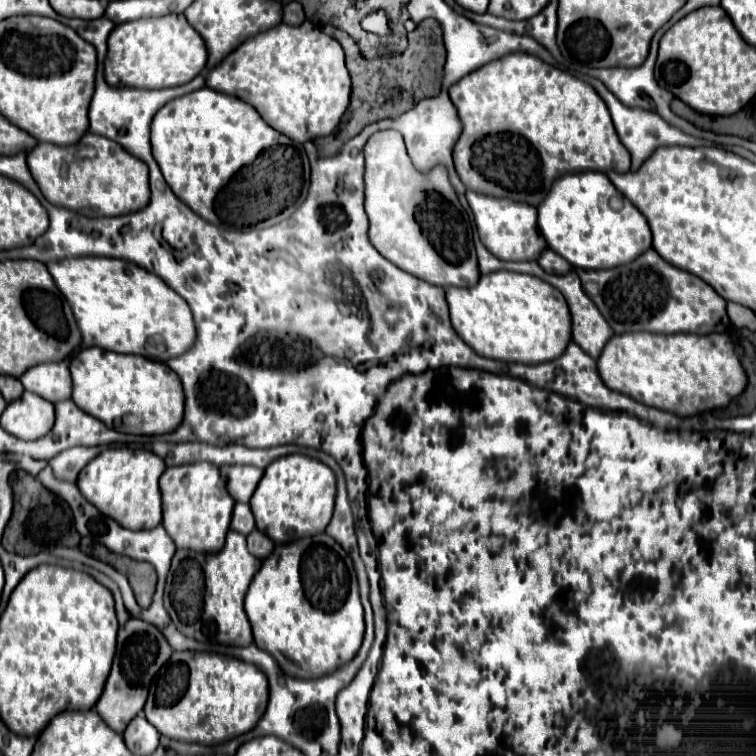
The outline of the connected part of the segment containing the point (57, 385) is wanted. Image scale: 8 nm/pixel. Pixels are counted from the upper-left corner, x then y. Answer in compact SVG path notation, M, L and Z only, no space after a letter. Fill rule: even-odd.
M70 358L60 362L42 362L28 368L18 380L24 390L34 392L50 402L60 402L70 398L72 379L69 370Z

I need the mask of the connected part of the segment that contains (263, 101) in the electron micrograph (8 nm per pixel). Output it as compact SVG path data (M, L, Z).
M308 20L300 26L288 26L282 22L266 32L248 38L218 66L208 70L206 86L248 102L272 128L300 144L318 136L332 134L350 102L350 76L344 64L342 46L334 38L324 34L320 28L312 26L312 22Z

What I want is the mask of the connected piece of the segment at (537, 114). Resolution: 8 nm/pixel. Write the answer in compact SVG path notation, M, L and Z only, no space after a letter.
M512 52L488 62L476 72L464 76L460 82L452 84L450 100L456 106L464 126L454 146L454 166L466 188L538 206L560 174L584 170L630 170L630 154L622 146L612 126L610 112L598 92L584 80L542 62L538 56Z

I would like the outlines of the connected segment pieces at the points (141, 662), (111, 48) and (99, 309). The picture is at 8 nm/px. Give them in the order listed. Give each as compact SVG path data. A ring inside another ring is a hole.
M130 618L120 630L118 630L118 646L116 646L116 656L112 662L110 676L106 680L104 692L100 700L96 702L96 712L108 722L108 726L114 726L118 734L124 732L128 722L144 708L148 700L148 690L150 684L156 680L158 672L162 666L170 660L172 656L172 646L168 644L166 636L156 628L154 624L148 624L140 618Z
M184 14L142 18L118 24L108 36L104 78L110 86L172 88L196 78L206 66L206 44Z
M104 256L64 258L46 264L58 290L66 296L82 334L82 346L100 346L120 354L140 354L162 360L188 350L196 338L192 312L158 276L144 268Z

